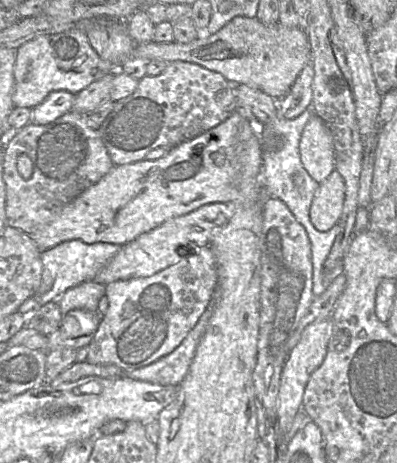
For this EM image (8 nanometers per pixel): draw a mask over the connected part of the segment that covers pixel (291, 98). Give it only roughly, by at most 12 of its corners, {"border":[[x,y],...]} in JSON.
{"border":[[310,59],[275,108],[294,119],[311,106]]}

